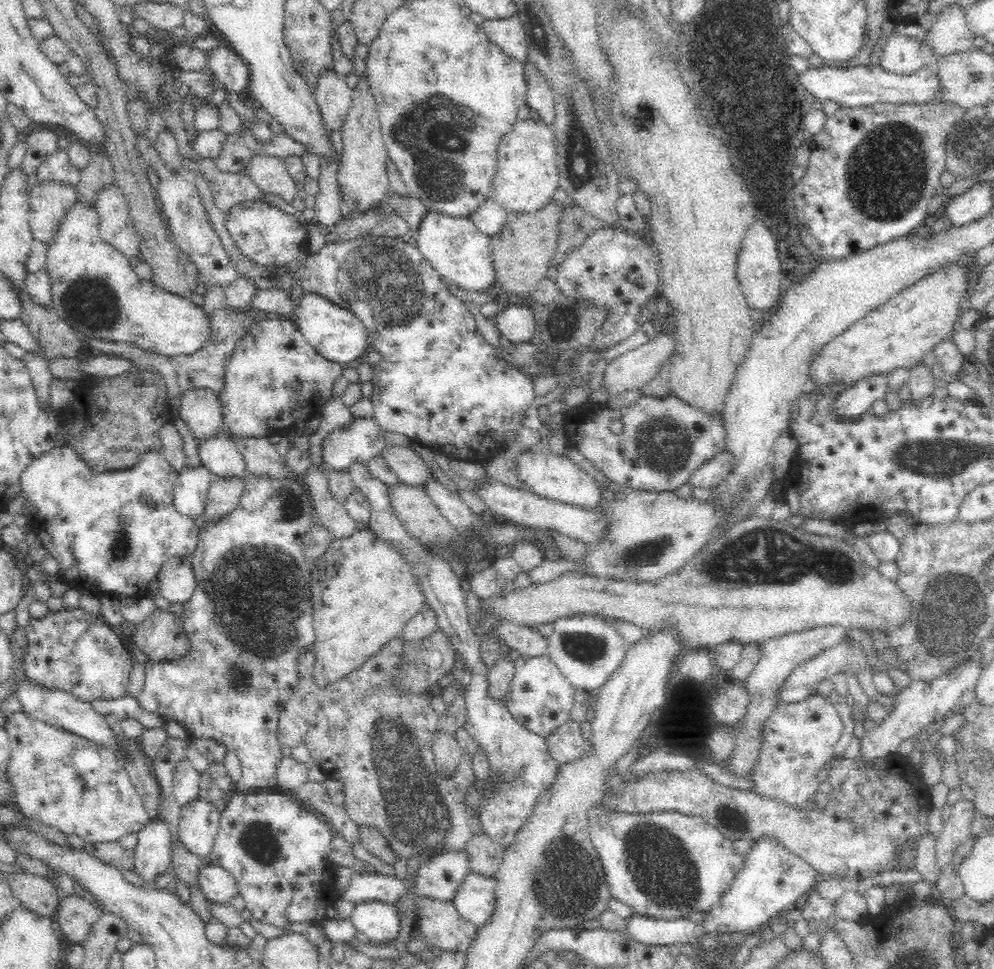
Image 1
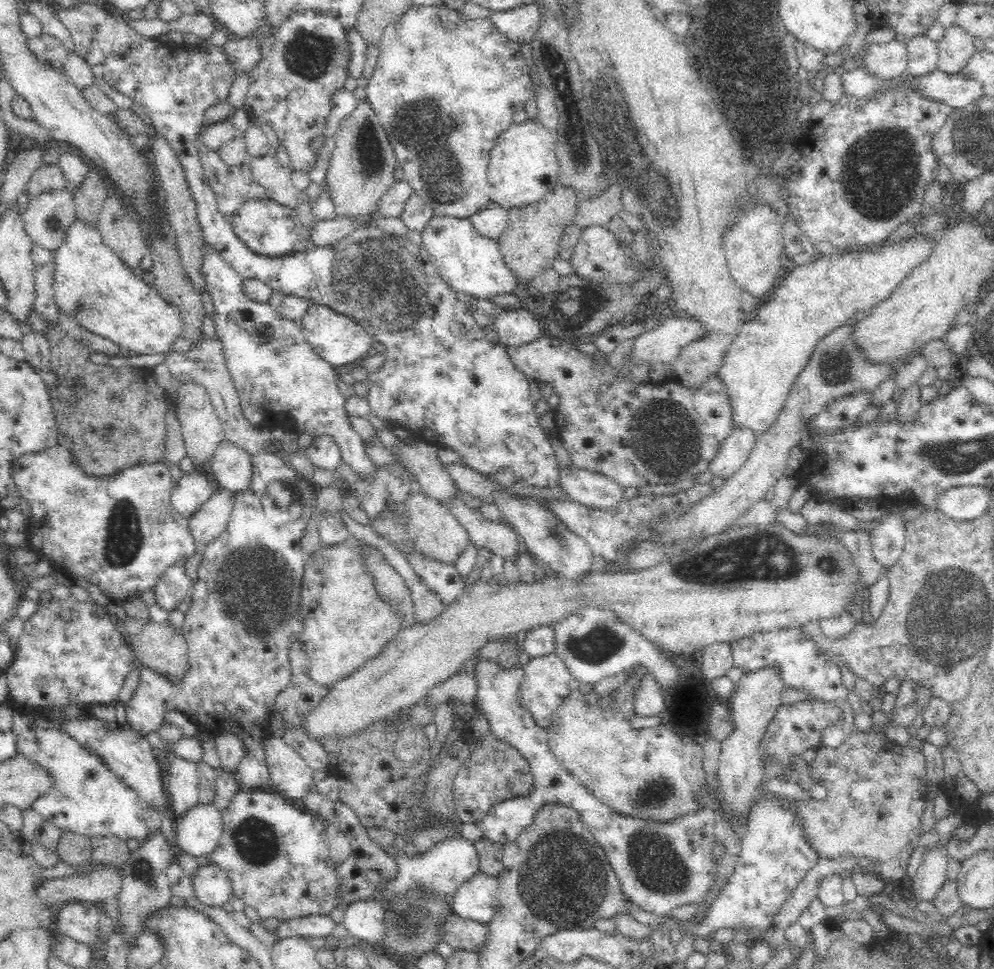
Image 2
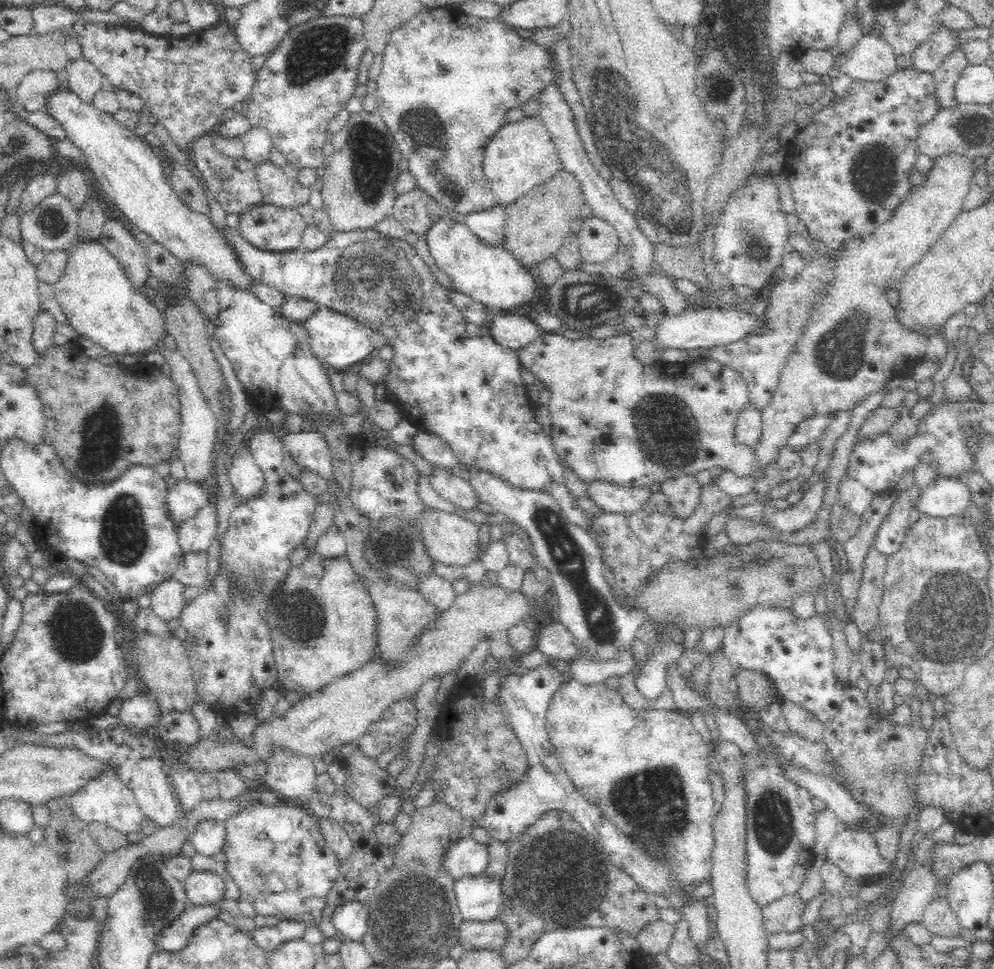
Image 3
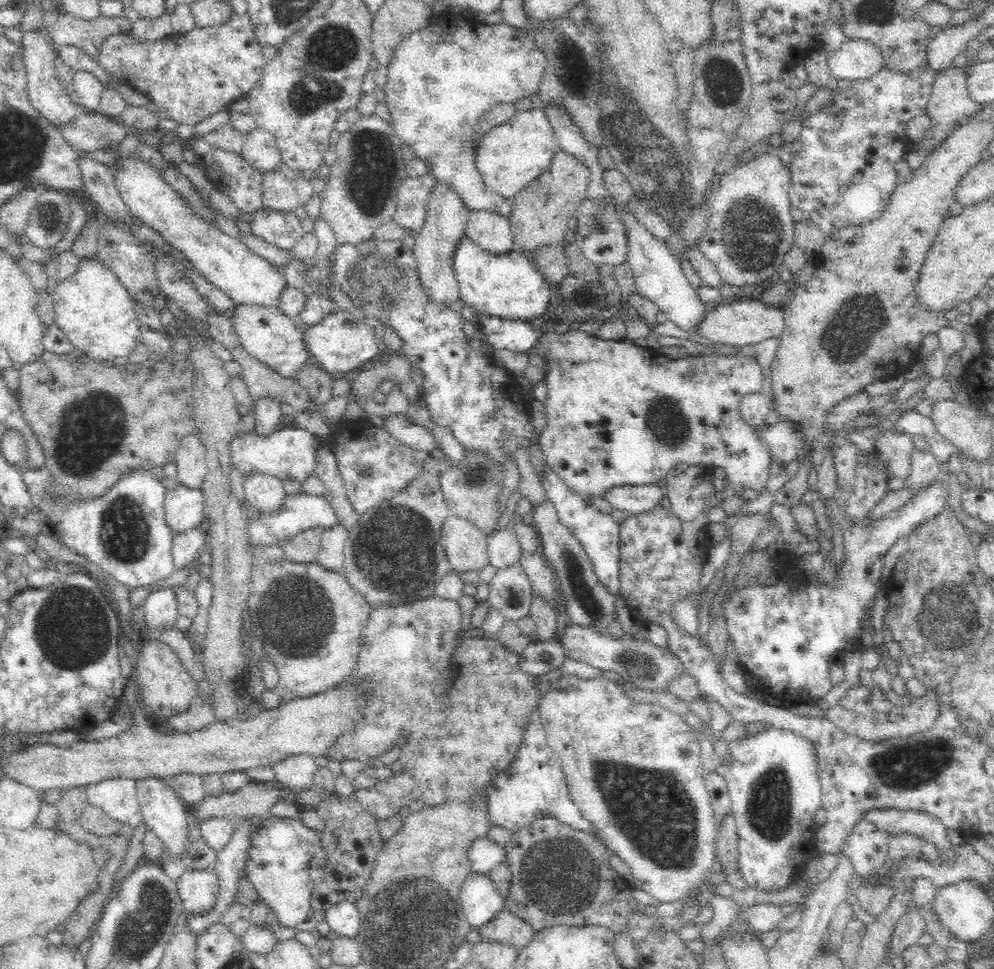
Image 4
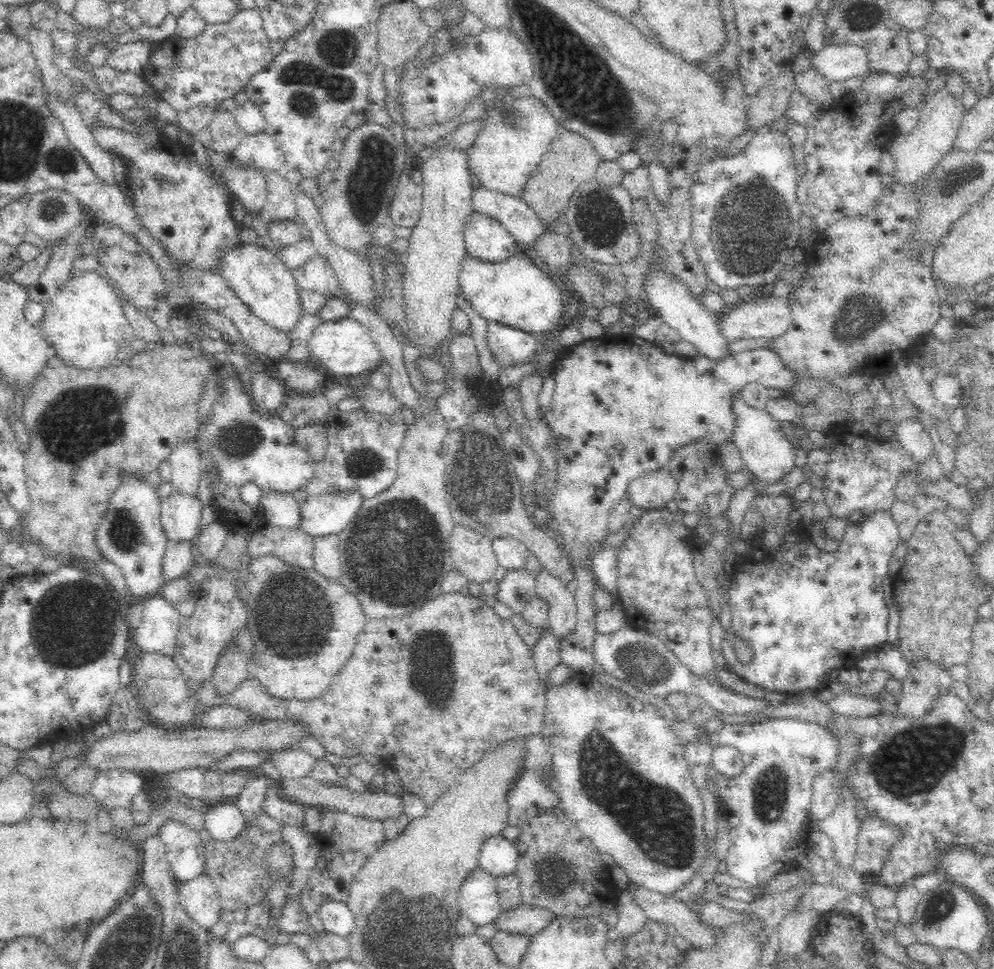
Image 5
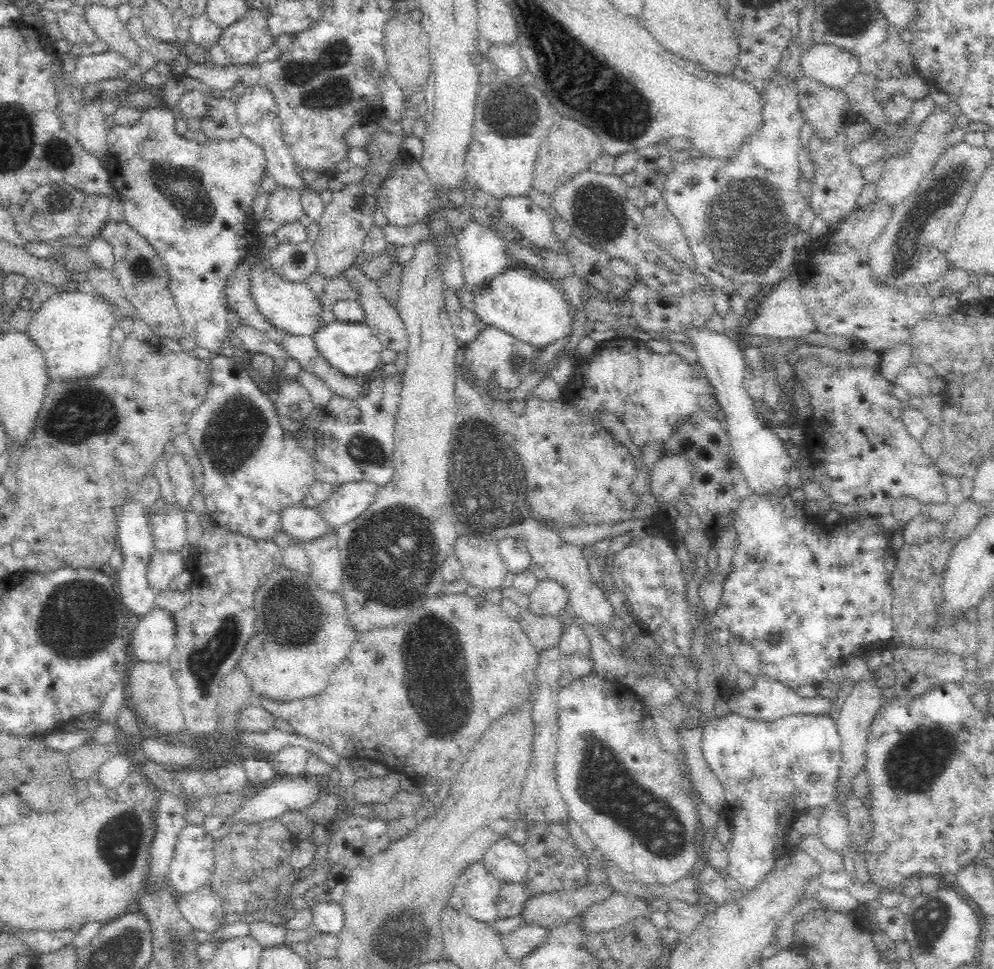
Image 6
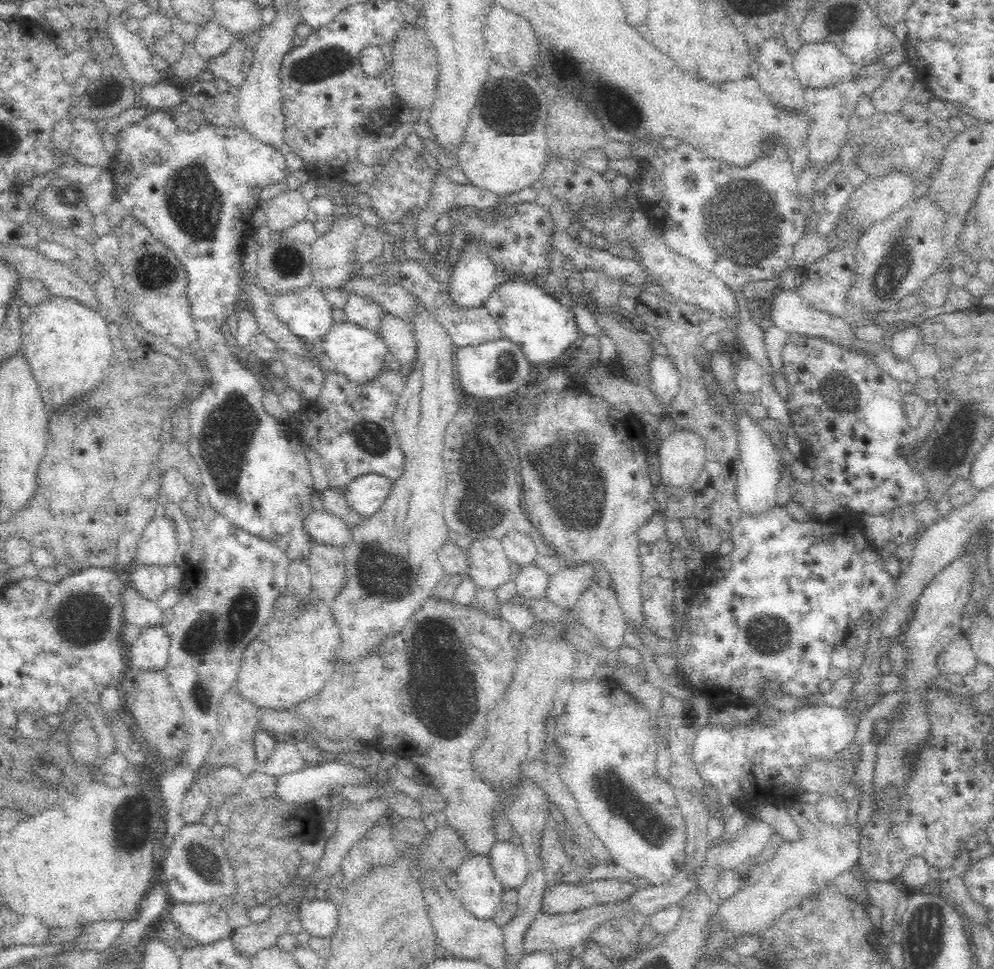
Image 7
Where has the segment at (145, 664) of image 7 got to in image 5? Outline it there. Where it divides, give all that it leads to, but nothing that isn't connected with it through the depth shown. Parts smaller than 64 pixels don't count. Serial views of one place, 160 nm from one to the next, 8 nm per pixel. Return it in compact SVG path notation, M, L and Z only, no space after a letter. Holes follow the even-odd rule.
M161 594L142 603L142 617L134 642L144 655L160 654L171 658L175 652L180 614Z

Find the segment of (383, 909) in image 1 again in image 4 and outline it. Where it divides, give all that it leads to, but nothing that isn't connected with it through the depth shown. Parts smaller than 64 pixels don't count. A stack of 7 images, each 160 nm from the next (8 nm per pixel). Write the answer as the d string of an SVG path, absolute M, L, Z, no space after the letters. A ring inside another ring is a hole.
M348 901L324 907L322 912L331 935L355 938L360 926L360 915L355 903Z

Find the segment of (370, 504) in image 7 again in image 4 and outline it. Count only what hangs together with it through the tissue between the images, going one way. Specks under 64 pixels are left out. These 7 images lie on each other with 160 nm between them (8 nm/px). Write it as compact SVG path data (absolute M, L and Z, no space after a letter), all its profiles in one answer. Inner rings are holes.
M293 495L287 497L287 507L283 513L279 515L261 515L261 521L256 521L255 513L247 517L247 534L249 540L254 544L265 545L271 550L270 540L272 536L286 538L286 536L299 536L303 530L308 528L324 528L331 529L336 525L343 524L343 516L339 516L339 512L335 509L335 505L328 499L328 495L305 496Z

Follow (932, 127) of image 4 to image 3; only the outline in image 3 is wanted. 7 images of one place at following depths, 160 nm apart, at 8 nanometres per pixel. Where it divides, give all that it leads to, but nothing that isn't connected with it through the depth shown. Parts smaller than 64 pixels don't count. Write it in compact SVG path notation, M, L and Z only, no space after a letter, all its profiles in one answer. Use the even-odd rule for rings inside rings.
M956 51L950 57L942 57L942 64L933 72L935 78L934 95L939 108L951 109L958 106L956 83L966 68L966 59L962 51Z

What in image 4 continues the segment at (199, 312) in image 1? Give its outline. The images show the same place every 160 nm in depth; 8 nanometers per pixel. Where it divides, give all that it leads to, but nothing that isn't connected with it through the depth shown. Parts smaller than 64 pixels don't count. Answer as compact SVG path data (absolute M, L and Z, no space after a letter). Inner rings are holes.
M97 260L83 261L74 274L56 283L53 299L53 324L70 340L77 356L101 363L128 356L139 344L134 302L112 271Z

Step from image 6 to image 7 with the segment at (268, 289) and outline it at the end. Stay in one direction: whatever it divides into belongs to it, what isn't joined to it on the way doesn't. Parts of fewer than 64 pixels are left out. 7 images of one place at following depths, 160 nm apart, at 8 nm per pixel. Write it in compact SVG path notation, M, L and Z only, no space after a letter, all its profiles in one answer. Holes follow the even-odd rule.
M308 286L295 293L290 293L285 297L274 297L273 306L280 315L280 320L284 321L292 331L310 343L321 344L324 336L330 334L332 328L336 326L332 320L333 309L328 303L328 298L324 293L314 286Z

